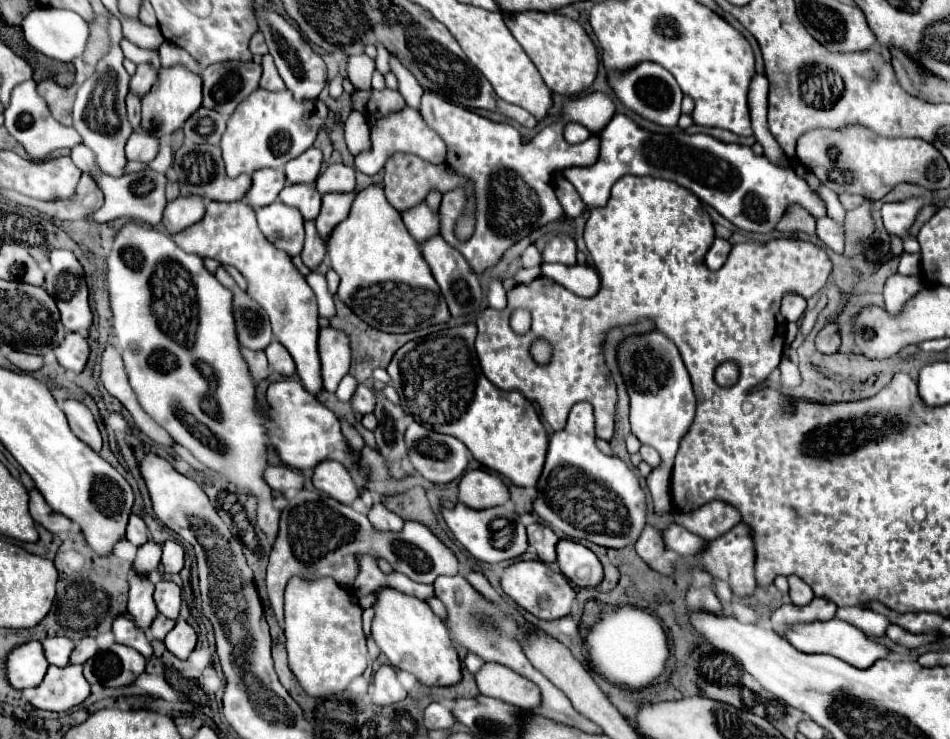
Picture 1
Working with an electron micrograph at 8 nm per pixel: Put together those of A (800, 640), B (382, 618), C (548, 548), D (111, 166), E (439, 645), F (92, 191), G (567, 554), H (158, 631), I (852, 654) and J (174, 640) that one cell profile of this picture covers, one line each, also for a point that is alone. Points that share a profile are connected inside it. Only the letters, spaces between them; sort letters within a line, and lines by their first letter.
A I
B E
C
D
F
G
H
J

